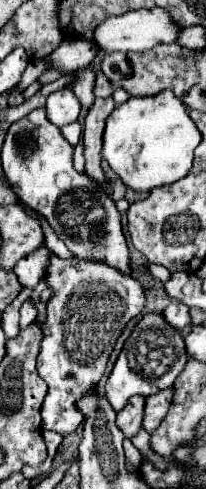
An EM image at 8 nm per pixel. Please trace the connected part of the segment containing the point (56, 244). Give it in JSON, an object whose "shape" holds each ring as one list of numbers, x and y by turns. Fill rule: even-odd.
{"shape":[[17,201,18,204,22,205,27,213,32,217,41,217,41,226,43,227,43,232,45,233,45,244,47,248,53,251,55,254,59,255,59,257,64,259,70,259,74,256,67,249,64,242,60,240,54,230,50,227,47,220,45,220,41,215,35,213,35,211,25,207,20,201]]}

